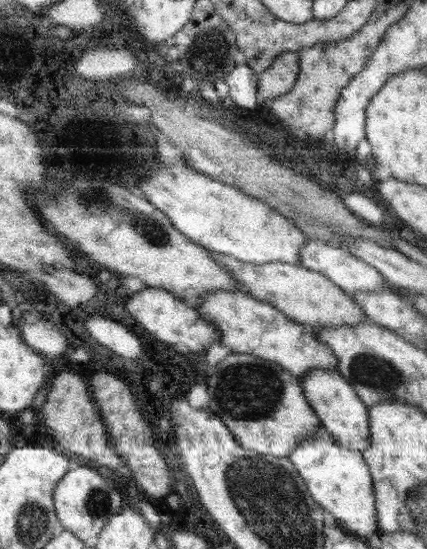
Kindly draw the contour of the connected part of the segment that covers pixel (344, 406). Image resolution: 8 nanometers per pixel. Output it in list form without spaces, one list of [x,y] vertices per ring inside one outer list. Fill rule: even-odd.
[[[309,370],[299,378],[303,389],[303,397],[309,402],[311,409],[319,418],[319,422],[333,438],[337,446],[363,452],[369,448],[369,423],[367,422],[367,407],[357,397],[353,387],[333,370]]]

